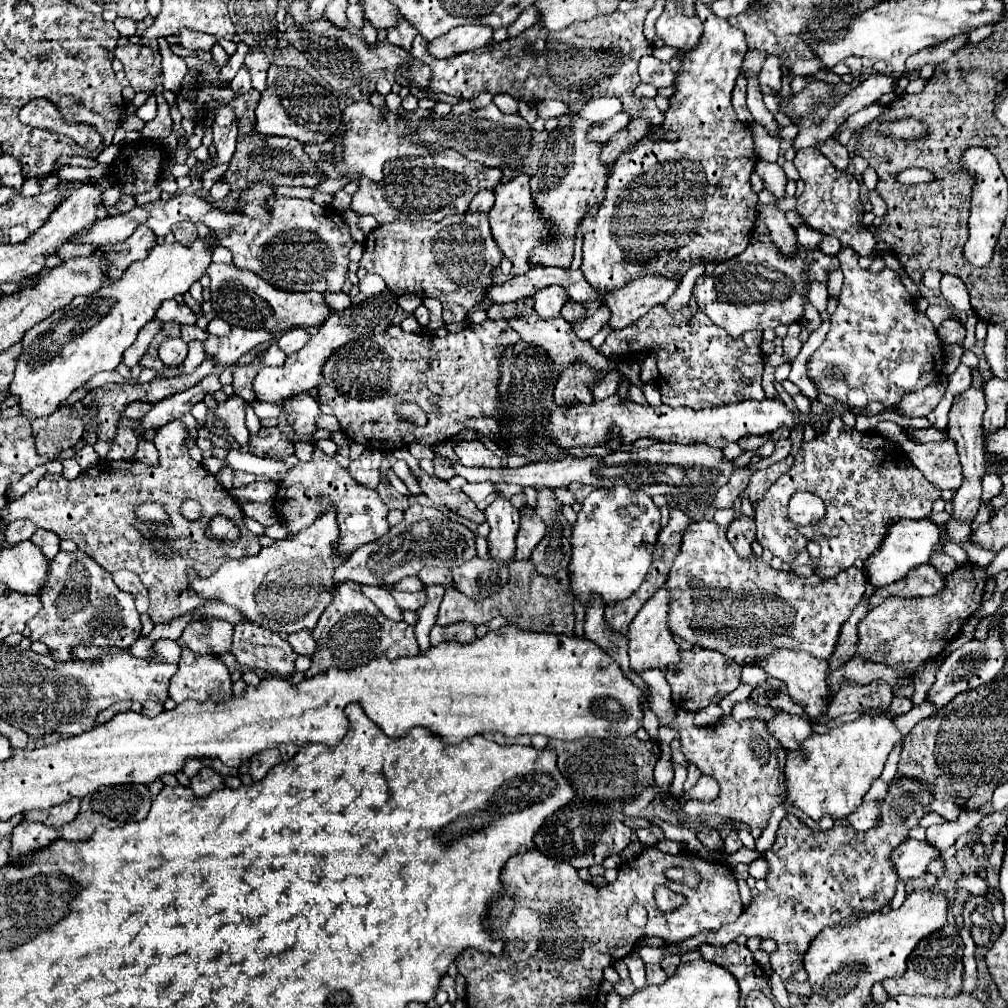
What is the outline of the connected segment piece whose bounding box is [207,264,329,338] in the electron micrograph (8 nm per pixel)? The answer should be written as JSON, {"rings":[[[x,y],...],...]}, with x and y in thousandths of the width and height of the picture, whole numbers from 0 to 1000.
{"rings":[[[211,262],[207,264],[209,276],[209,304],[217,315],[227,319],[229,323],[243,323],[247,327],[269,327],[271,333],[279,333],[279,329],[291,323],[316,323],[326,313],[326,306],[320,300],[316,290],[287,290],[267,284],[255,272],[235,266],[233,262]]]}

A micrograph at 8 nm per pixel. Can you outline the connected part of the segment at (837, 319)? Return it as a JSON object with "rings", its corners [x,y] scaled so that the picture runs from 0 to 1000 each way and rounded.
{"rings":[[[834,246],[830,256],[838,272],[832,304],[824,313],[824,325],[818,339],[805,353],[801,371],[811,383],[814,383],[816,391],[830,395],[844,405],[856,407],[864,399],[872,399],[876,405],[886,405],[896,391],[914,387],[932,375],[936,363],[935,339],[930,335],[924,317],[910,310],[908,298],[894,282],[890,270],[876,266],[872,272],[864,272],[862,268],[856,268],[852,264],[852,252],[846,246]]]}

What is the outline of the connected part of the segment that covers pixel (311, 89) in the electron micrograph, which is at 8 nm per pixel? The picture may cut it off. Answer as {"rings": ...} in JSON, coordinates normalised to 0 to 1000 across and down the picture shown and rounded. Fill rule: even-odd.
{"rings":[[[326,24],[326,52],[320,52],[313,60],[311,69],[295,69],[281,65],[267,67],[265,87],[259,93],[259,99],[253,109],[255,131],[265,135],[287,135],[301,143],[320,143],[336,127],[338,121],[334,93],[342,91],[344,87],[358,85],[358,81],[362,81],[362,77],[372,69],[386,69],[392,73],[392,67],[396,63],[410,65],[408,77],[392,75],[398,85],[422,85],[422,81],[426,81],[426,67],[418,65],[418,62],[414,60],[408,60],[402,50],[390,46],[388,42],[364,44],[354,32]]]}

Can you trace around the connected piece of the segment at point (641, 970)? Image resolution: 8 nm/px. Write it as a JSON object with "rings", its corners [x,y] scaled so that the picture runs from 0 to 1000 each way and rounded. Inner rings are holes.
{"rings":[[[624,946],[618,950],[622,960],[624,960],[624,968],[626,968],[626,974],[630,980],[638,980],[642,976],[640,972],[640,954],[636,952],[636,948],[632,946]]]}

